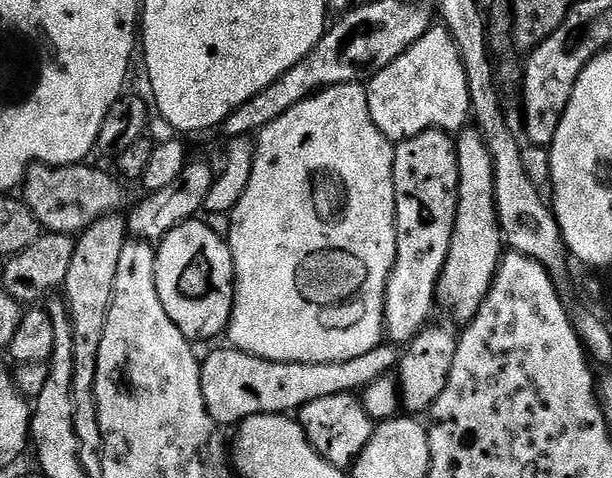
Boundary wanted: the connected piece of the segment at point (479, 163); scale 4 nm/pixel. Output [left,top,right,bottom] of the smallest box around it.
[437,127,504,323]

